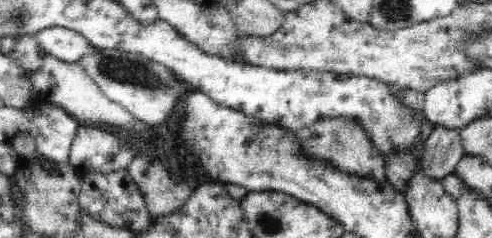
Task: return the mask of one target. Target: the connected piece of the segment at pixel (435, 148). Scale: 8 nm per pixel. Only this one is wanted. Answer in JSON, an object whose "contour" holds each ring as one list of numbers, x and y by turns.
{"contour":[[433,125,422,154,424,175,428,175,428,179,444,179,444,176,455,172,464,156,468,153,462,145,462,129]]}

